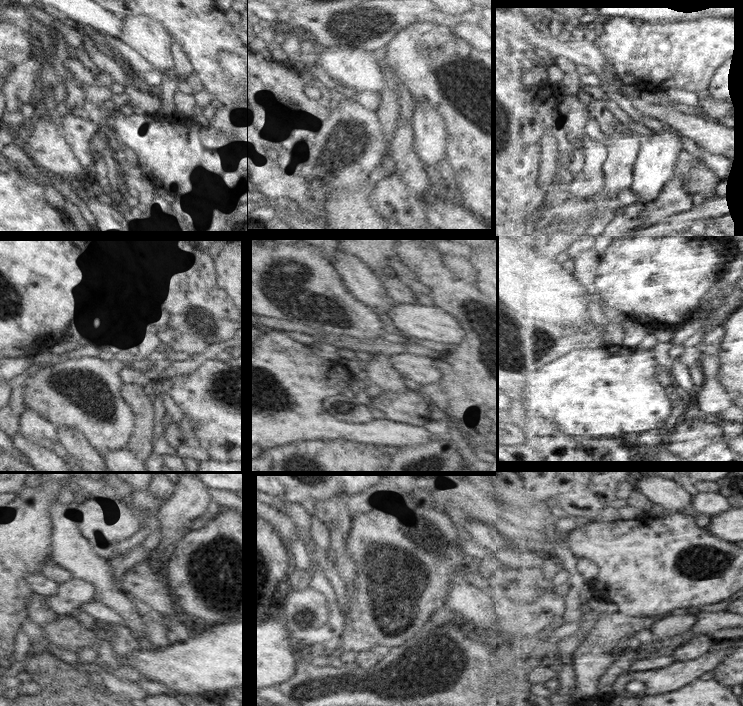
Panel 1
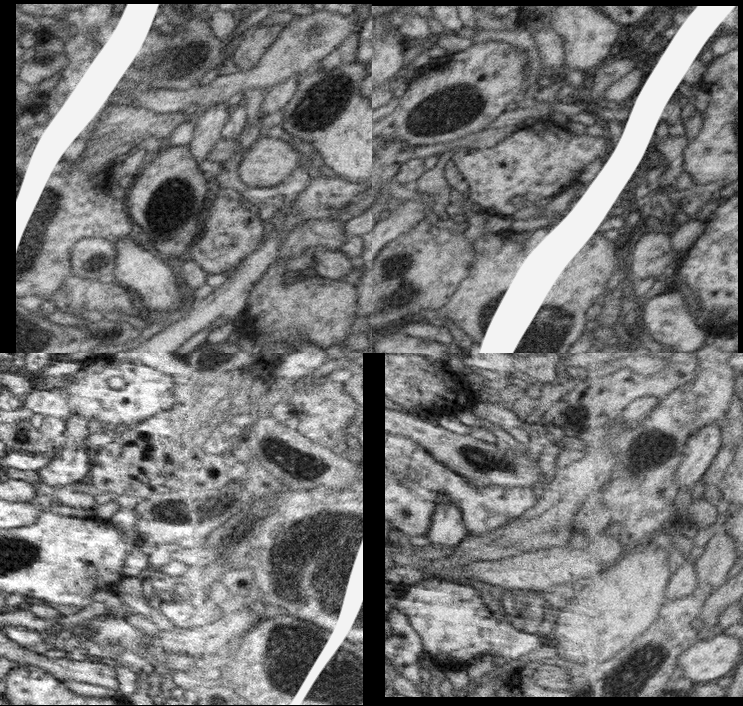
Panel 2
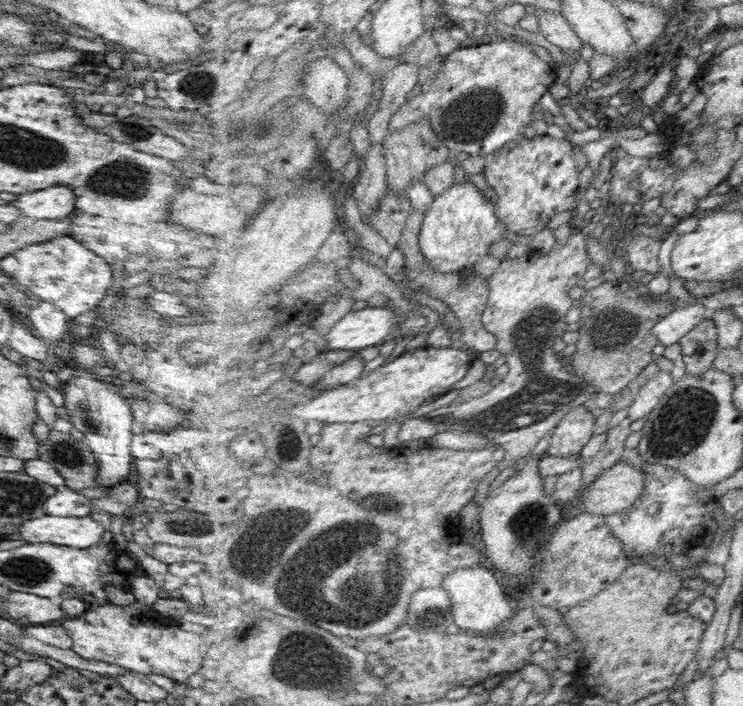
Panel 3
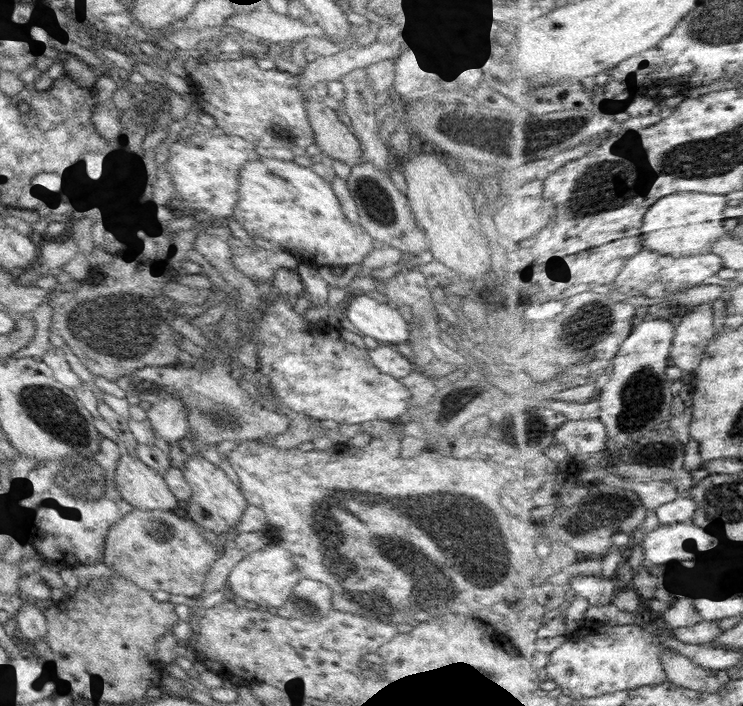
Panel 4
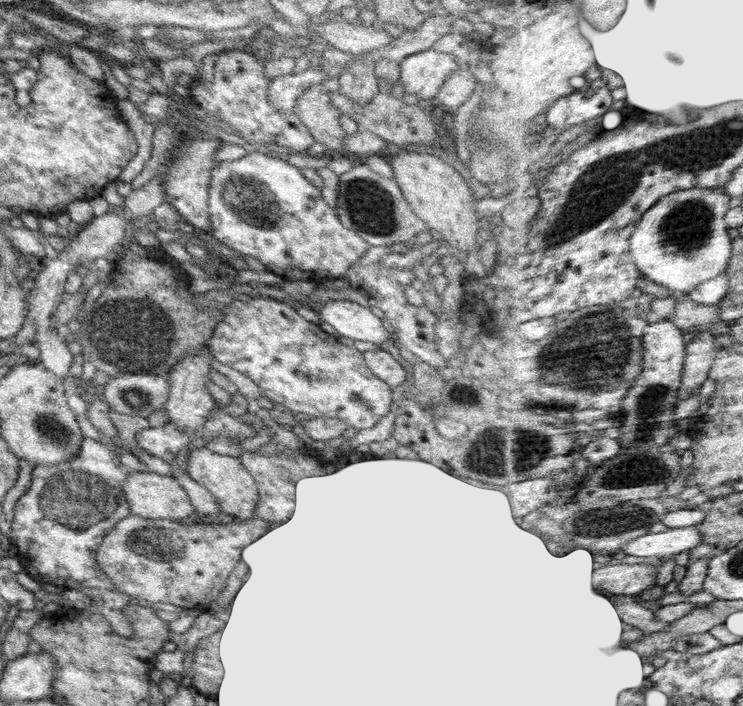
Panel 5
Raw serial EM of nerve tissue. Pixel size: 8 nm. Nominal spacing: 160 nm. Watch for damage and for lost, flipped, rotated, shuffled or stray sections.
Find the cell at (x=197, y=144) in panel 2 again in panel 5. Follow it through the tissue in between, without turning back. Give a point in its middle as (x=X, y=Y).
(x=188, y=404)

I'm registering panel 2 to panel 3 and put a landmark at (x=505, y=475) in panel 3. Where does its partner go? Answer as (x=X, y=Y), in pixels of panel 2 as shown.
(x=159, y=135)

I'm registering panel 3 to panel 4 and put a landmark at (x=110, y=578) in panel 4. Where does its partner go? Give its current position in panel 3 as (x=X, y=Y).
(x=633, y=584)

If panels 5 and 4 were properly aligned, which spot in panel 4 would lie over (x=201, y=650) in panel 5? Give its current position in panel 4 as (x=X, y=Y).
(x=199, y=639)

